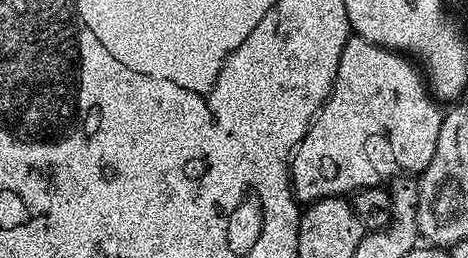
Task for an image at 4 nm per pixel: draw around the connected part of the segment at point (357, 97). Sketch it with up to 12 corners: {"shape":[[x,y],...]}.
{"shape":[[349,35],[292,154],[300,202],[422,173],[443,121],[409,57]]}

